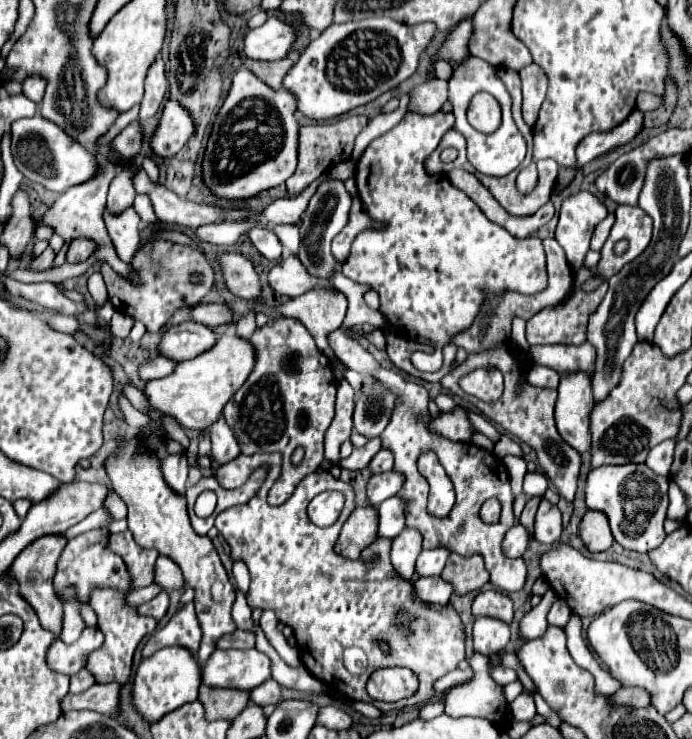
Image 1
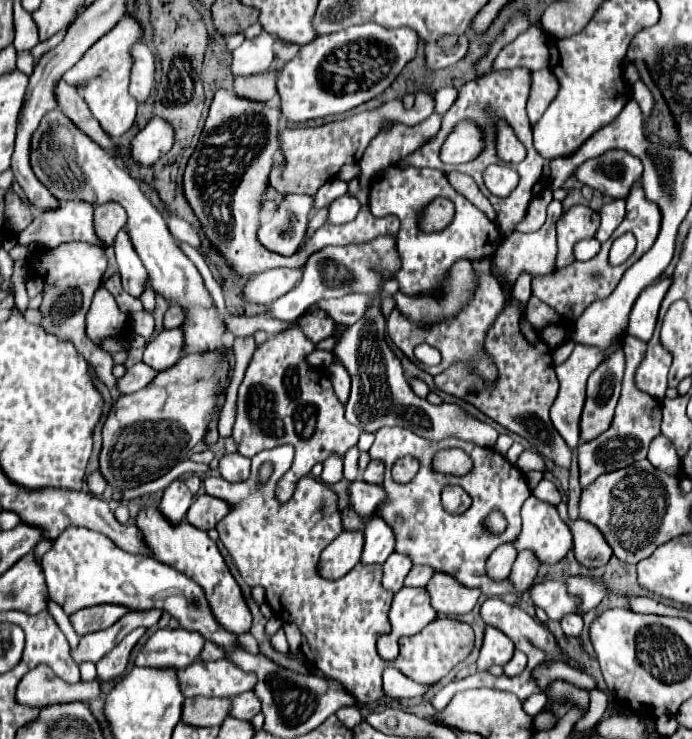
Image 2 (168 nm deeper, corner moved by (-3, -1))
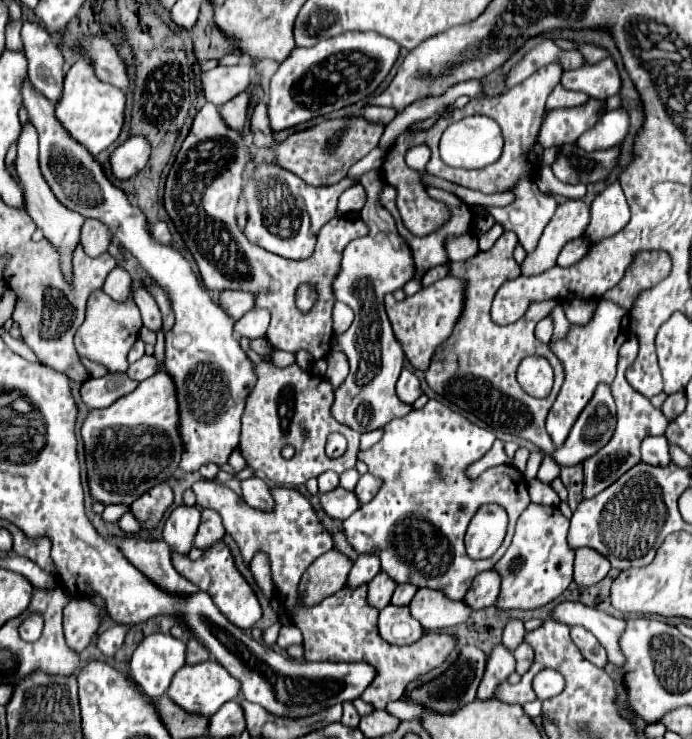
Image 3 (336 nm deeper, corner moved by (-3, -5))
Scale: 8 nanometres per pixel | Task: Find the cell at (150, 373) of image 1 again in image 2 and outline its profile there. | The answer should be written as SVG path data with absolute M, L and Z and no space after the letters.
M139 362L139 364L127 368L123 378L117 378L117 390L121 390L121 394L133 394L133 392L145 388L153 380L155 374L157 372L151 366L145 366L143 362Z

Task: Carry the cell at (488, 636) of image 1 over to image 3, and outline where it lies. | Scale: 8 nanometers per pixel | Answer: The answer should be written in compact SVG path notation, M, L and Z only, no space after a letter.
M503 644L495 646L487 658L487 666L485 666L485 674L483 680L479 684L477 696L479 698L493 698L493 690L495 686L499 686L499 682L505 682L507 676L515 672L515 658L513 652L509 648L505 648Z

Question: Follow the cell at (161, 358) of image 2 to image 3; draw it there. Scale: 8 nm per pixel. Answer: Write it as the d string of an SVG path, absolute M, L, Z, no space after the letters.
M143 356L141 360L137 360L135 364L129 366L127 374L129 374L131 378L135 378L137 382L141 382L141 380L147 380L147 378L151 378L153 374L157 374L157 372L161 370L161 366L163 366L163 364L161 364L155 356Z

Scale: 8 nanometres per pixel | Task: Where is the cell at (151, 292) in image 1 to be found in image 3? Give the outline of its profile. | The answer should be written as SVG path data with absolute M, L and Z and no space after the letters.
M115 268L109 276L107 276L107 280L105 280L105 284L103 284L103 290L113 298L113 300L117 300L117 302L125 302L127 300L127 296L129 296L129 290L131 290L131 276L123 270L123 268Z

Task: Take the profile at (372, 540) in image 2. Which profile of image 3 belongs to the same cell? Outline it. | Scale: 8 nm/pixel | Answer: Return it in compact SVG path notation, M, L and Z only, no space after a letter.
M363 552L359 554L359 558L355 560L351 572L349 572L349 580L347 586L361 586L371 582L371 578L375 578L375 574L381 570L381 560L377 554L373 552Z

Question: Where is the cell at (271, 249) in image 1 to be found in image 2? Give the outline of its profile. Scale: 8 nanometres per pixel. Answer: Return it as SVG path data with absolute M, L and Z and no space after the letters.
M289 194L277 204L273 220L265 222L257 230L259 242L281 256L293 256L305 240L309 214L313 210L315 196Z

